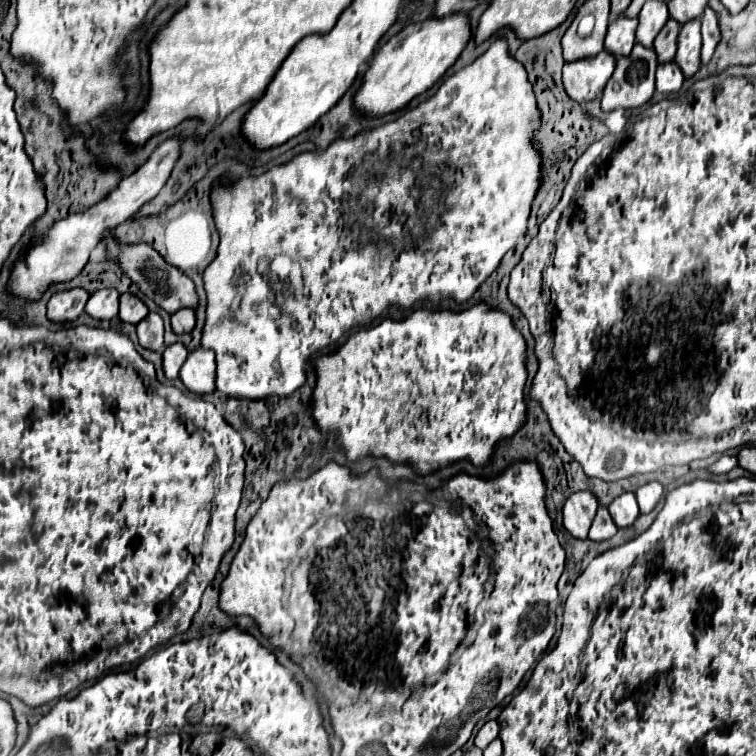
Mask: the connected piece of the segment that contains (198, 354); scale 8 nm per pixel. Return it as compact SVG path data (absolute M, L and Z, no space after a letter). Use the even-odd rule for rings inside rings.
M197 348L193 350L181 372L179 372L181 382L185 384L185 388L193 394L211 394L215 390L215 356L211 350L205 348Z

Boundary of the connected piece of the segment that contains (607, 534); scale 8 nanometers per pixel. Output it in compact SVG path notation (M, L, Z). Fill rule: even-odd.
M599 508L595 514L595 520L589 528L589 540L593 542L601 542L601 540L609 540L611 536L615 536L617 526L613 524L607 508Z

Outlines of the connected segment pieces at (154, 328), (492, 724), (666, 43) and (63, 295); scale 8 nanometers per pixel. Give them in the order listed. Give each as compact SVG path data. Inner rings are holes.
M151 312L141 324L137 326L139 344L147 350L163 350L163 320L159 314Z
M489 720L489 722L485 722L483 724L483 728L477 732L477 736L475 736L475 746L477 748L485 748L491 740L495 740L499 736L499 724L495 722L495 720Z
M667 20L665 28L657 34L657 40L655 40L653 48L657 52L657 62L659 64L667 64L667 62L671 62L675 58L679 30L681 30L681 24L677 24L675 20Z
M73 288L65 292L57 292L47 304L47 318L51 322L71 322L83 314L89 294L83 288Z

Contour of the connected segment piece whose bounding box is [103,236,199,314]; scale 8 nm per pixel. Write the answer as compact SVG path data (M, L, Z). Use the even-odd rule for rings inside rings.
M105 236L103 244L107 246L107 254L111 258L119 258L123 260L123 270L125 274L139 286L139 290L149 296L159 308L163 308L169 314L175 314L181 308L197 308L199 306L199 296L195 292L195 284L189 276L185 276L181 270L177 270L175 266L167 264L153 248L149 248L147 244L137 244L133 248L121 248L119 244L113 244L113 236Z

